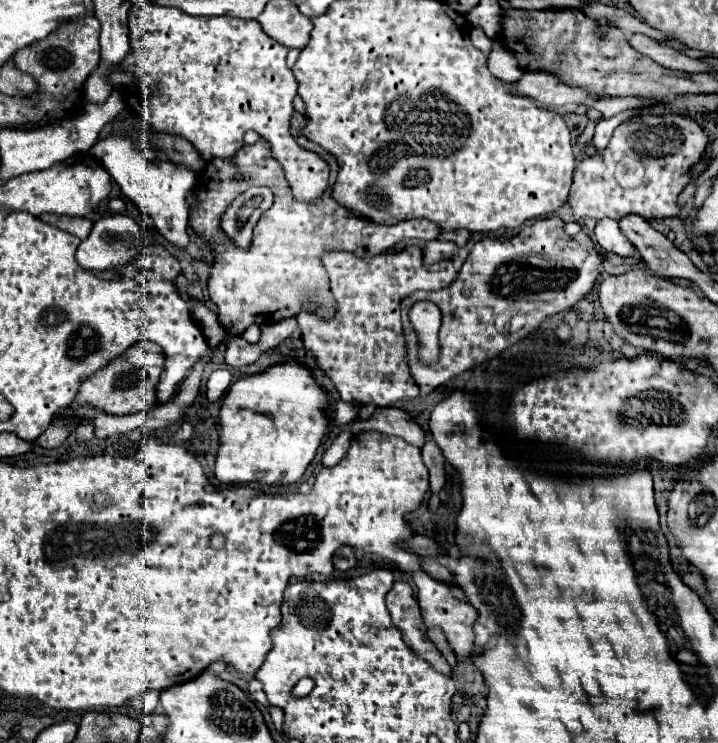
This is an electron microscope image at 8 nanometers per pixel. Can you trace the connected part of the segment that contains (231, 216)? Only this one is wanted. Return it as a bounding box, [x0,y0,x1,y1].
[222,187,272,237]

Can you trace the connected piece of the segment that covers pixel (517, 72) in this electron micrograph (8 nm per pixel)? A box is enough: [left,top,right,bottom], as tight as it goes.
[488,45,524,83]

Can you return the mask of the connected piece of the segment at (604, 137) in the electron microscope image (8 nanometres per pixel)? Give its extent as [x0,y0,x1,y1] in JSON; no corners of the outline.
[592,111,634,153]

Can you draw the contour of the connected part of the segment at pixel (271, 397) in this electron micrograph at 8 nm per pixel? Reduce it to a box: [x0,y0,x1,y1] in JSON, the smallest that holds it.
[216,359,358,484]

